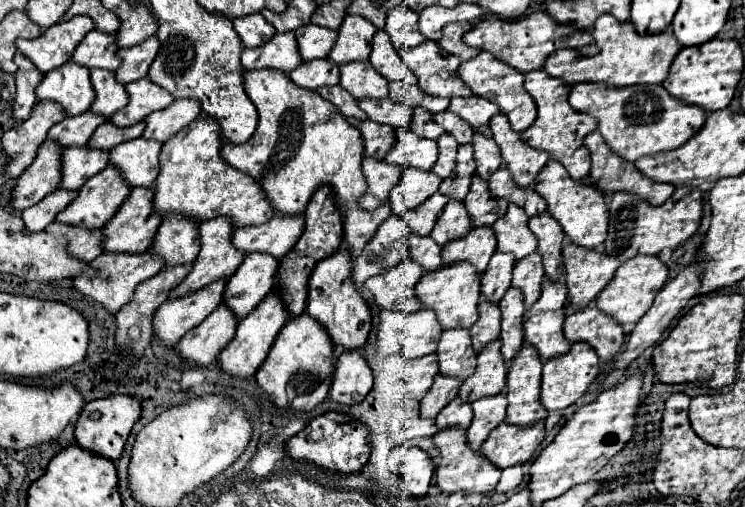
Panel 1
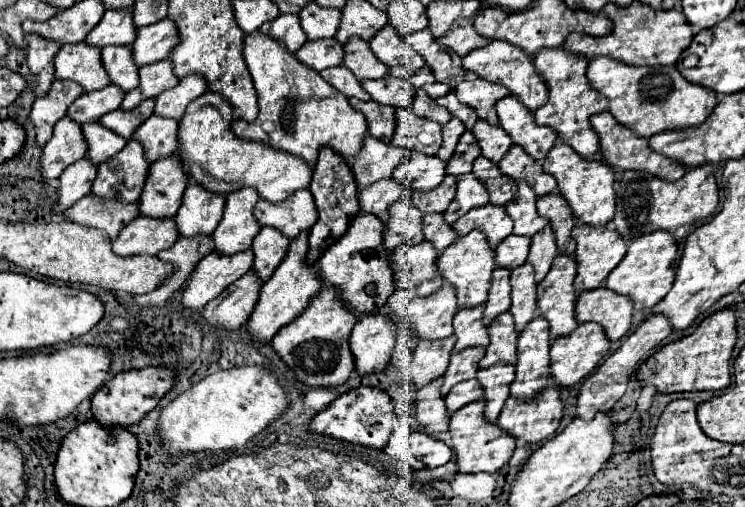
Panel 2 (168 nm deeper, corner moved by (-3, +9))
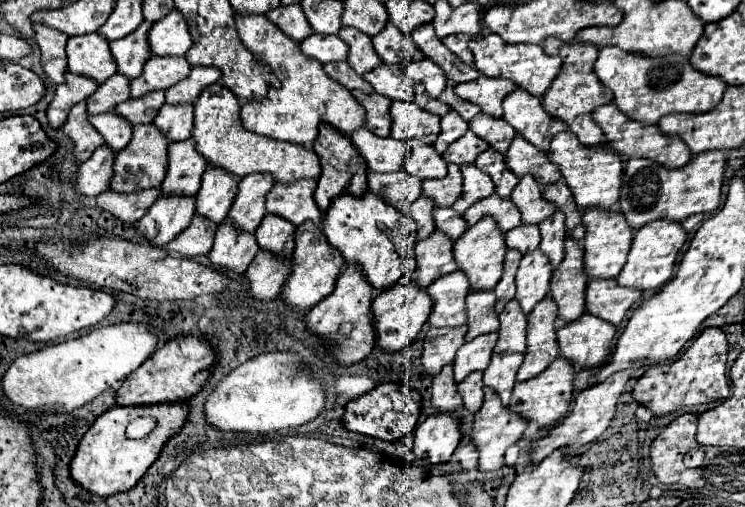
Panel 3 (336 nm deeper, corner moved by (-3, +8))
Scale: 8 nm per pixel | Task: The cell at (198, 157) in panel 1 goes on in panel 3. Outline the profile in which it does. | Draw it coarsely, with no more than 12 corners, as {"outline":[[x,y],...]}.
{"outline":[[219,82],[195,102],[193,140],[239,178],[319,178],[313,150],[245,130]]}

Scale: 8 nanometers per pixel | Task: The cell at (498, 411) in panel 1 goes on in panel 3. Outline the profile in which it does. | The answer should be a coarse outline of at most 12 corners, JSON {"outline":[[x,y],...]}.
{"outline":[[493,354],[483,382],[509,404],[525,354]]}

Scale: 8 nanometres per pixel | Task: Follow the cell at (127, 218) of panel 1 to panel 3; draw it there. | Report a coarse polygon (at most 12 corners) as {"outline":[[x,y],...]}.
{"outline":[[191,138],[171,142],[163,194],[197,194],[207,170]]}

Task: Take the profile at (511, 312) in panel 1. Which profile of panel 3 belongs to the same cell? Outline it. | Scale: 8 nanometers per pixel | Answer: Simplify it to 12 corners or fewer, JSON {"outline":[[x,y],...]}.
{"outline":[[541,250],[523,256],[517,300],[525,314],[549,294],[553,268]]}

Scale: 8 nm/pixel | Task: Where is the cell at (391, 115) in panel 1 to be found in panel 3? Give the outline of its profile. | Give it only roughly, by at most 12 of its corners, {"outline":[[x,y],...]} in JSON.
{"outline":[[381,64],[363,78],[391,100],[415,100],[401,64]]}

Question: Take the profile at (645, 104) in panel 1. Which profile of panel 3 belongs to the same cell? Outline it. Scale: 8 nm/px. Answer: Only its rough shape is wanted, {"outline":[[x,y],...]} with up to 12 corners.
{"outline":[[599,50],[595,74],[645,124],[707,112],[727,86],[687,56]]}

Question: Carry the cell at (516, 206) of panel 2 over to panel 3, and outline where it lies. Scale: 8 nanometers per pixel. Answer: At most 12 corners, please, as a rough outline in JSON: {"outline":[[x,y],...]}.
{"outline":[[527,174],[511,192],[523,224],[539,224],[557,210]]}

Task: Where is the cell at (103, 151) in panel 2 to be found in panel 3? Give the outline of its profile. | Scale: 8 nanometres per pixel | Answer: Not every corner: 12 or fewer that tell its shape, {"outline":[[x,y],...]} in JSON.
{"outline":[[115,112],[89,116],[115,152],[133,136],[133,126]]}

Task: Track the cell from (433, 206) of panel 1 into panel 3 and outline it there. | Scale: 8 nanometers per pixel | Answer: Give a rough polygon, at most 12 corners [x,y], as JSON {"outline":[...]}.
{"outline":[[459,166],[441,180],[423,180],[423,194],[453,206],[463,190]]}

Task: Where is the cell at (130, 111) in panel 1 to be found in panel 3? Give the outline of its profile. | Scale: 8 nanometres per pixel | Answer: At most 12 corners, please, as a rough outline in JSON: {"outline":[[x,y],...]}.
{"outline":[[151,56],[131,80],[131,98],[187,78],[185,56]]}

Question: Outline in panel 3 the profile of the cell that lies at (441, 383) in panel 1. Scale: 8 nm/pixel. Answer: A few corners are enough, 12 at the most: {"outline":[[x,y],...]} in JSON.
{"outline":[[497,332],[465,342],[455,356],[455,382],[489,366]]}

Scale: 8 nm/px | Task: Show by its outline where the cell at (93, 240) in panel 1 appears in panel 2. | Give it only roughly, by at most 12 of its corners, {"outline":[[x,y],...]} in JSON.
{"outline":[[83,197],[63,213],[109,239],[137,215],[137,203]]}

